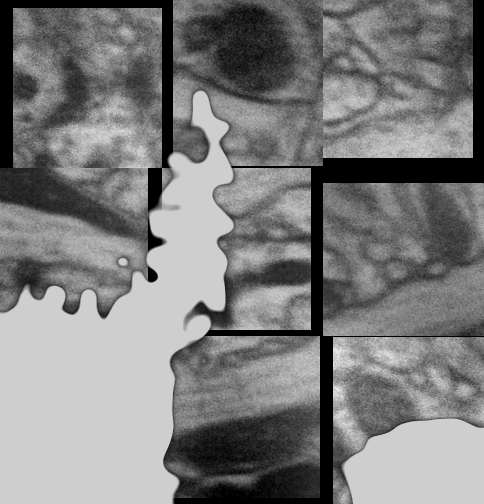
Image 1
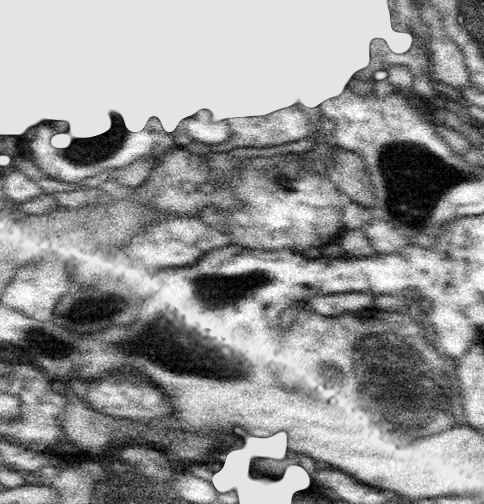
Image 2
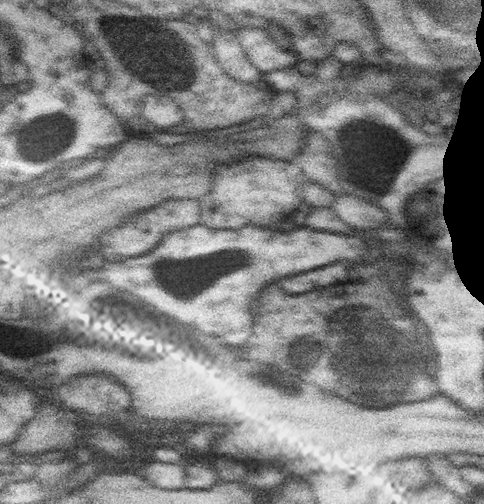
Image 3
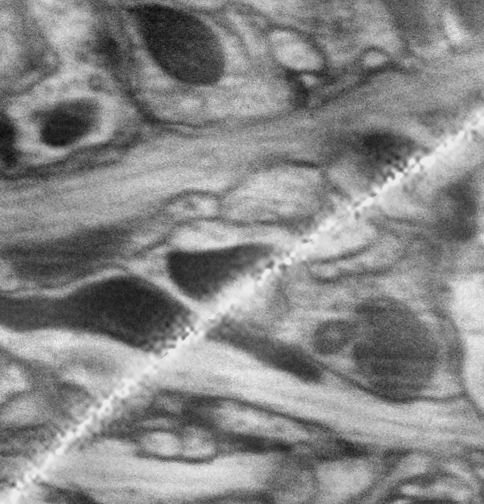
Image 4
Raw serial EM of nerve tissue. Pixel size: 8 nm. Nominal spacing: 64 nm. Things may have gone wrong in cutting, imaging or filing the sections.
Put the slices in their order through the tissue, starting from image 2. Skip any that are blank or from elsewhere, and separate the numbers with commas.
2, 3, 4, 1

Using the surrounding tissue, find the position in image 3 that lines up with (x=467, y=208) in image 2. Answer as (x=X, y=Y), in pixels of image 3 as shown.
(x=427, y=175)

